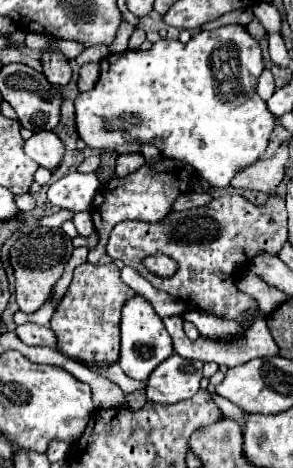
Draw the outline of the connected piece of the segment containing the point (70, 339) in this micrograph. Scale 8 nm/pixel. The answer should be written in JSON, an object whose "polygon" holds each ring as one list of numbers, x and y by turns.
{"polygon":[[84,262,76,266,72,284,60,300,50,324,58,338,58,350,82,364,110,366,112,362,118,362,122,306,132,296,136,296,136,292,122,282,116,264,94,266,90,262]]}

